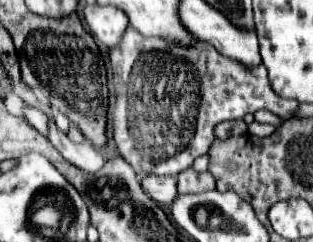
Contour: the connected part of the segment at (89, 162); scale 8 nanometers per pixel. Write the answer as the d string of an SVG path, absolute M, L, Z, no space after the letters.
M50 119L50 135L48 135L48 139L52 141L52 145L60 151L60 155L66 161L70 161L74 167L78 167L78 169L82 169L86 173L98 173L102 169L102 165L106 163L104 155L90 141L84 141L80 145L68 141L68 137L62 135L56 129L52 119Z

